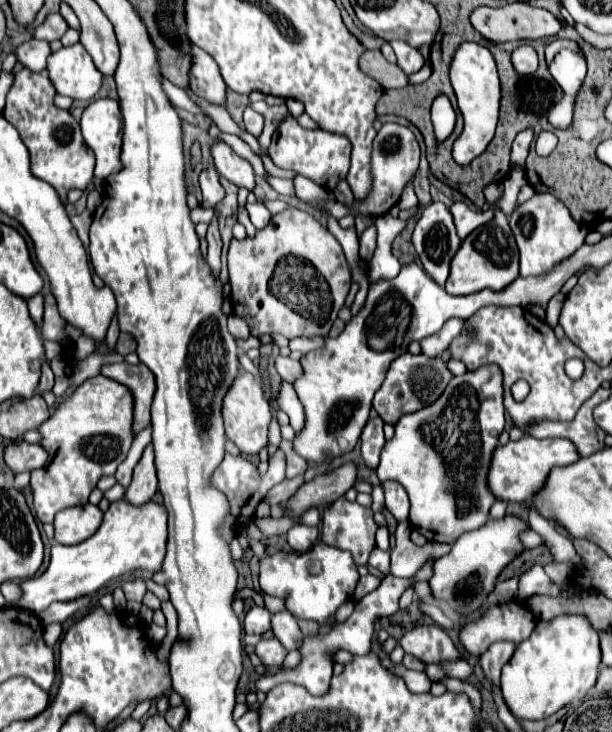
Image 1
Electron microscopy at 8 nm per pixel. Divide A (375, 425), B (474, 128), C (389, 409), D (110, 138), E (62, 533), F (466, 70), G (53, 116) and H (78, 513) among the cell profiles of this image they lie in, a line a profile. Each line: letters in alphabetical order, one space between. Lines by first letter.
A
B F
C
D
E H
G

